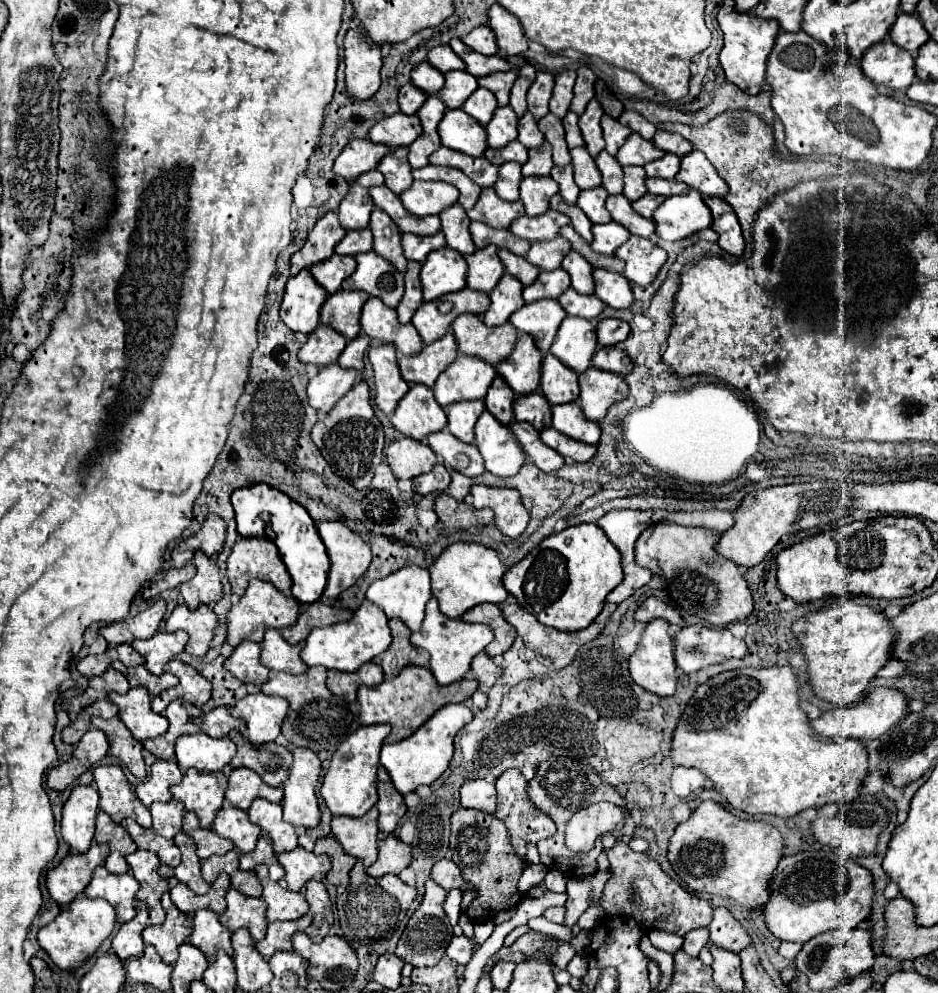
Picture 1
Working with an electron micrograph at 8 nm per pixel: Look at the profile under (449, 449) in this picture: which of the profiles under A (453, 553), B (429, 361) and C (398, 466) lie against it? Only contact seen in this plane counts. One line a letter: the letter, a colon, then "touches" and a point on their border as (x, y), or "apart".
A: apart
B: apart
C: touches (433, 452)

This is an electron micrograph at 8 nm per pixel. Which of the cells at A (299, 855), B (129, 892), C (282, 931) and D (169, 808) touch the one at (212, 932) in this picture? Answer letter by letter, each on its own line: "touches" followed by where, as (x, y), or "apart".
A: apart
B: apart
C: apart
D: apart

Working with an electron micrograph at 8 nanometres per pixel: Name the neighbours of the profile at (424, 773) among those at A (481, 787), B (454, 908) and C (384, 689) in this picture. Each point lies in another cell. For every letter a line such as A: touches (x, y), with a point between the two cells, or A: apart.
A: apart
B: apart
C: touches (424, 723)

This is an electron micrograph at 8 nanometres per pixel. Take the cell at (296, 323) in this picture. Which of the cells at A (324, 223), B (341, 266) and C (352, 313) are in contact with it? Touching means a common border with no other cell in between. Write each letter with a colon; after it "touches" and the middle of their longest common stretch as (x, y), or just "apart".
A: touches (299, 272)
B: touches (317, 282)
C: touches (320, 308)

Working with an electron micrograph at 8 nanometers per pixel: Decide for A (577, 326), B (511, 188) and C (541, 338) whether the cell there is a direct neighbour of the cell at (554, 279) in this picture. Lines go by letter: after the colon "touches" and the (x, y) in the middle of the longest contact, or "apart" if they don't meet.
A: apart
B: apart
C: touches (540, 299)

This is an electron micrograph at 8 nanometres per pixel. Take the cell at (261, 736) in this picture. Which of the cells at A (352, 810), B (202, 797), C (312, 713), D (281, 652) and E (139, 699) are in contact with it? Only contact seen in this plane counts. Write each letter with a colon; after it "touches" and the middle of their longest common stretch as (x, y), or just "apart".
A: apart
B: apart
C: touches (285, 699)
D: apart
E: apart

